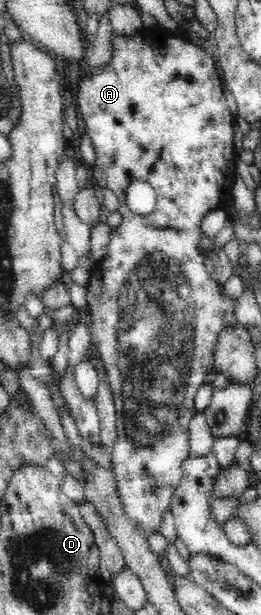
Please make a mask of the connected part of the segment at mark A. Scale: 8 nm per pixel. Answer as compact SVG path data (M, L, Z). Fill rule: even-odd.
M158 33L158 35L134 35L132 37L122 37L122 35L112 35L112 59L111 63L100 68L90 69L90 75L80 81L80 85L75 85L75 81L70 81L74 88L74 98L77 109L80 109L88 136L91 138L95 148L95 161L90 166L89 175L92 183L97 189L111 189L119 200L119 213L122 216L120 225L111 231L107 254L98 262L91 271L90 281L87 283L87 305L92 314L92 328L90 334L104 361L109 381L110 389L114 396L116 410L116 425L118 428L118 441L111 449L112 463L114 471L115 491L123 515L139 529L139 533L147 537L160 527L160 521L164 511L169 509L175 489L182 479L182 467L186 459L190 457L188 424L197 411L194 409L194 397L199 387L205 384L206 375L213 371L212 362L214 356L215 343L218 341L219 332L227 326L240 325L236 318L237 300L232 300L222 292L224 286L218 284L206 271L204 266L204 251L200 248L202 239L202 221L209 213L218 208L224 208L224 203L230 197L231 185L236 177L237 153L234 151L234 119L232 113L228 111L226 99L224 99L224 85L217 73L217 67L210 54L192 44L186 36L173 35L170 33ZM134 180L144 180L154 188L156 192L155 209L149 215L138 215L128 208L126 200L127 187Z

